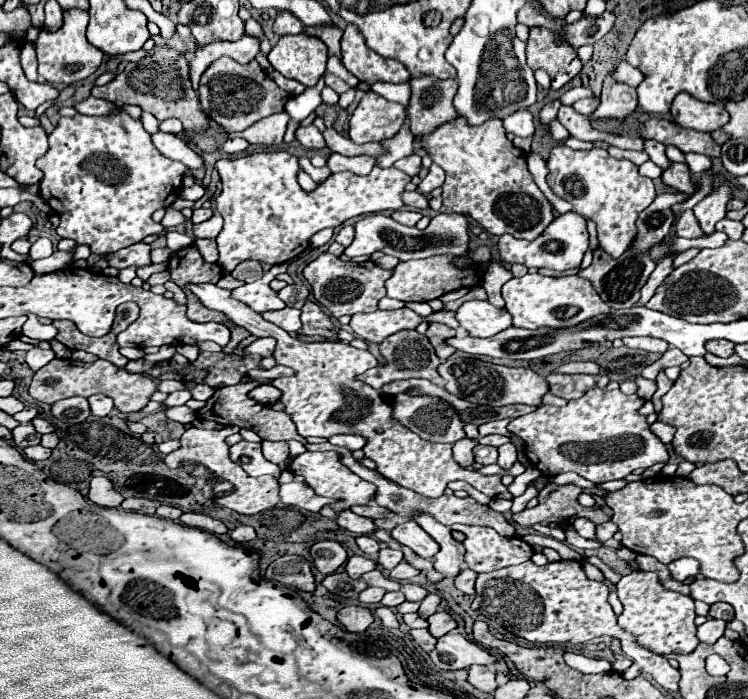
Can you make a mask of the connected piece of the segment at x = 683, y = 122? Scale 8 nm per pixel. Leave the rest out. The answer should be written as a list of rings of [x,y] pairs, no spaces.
[[[687,92],[675,96],[669,114],[675,124],[683,128],[693,128],[699,132],[713,132],[729,120],[729,114],[721,104],[701,102],[689,96]]]

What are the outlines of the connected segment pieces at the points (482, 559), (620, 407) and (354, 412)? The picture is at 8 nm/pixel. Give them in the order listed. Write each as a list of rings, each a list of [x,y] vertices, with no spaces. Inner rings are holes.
[[[455,524],[451,528],[465,534],[465,562],[467,568],[477,574],[523,564],[534,554],[533,548],[521,538],[499,536],[493,528],[465,524]]]
[[[591,388],[579,400],[569,400],[563,408],[555,406],[539,406],[535,412],[525,414],[509,422],[509,430],[515,432],[525,442],[525,456],[531,466],[541,470],[543,476],[553,478],[563,472],[577,472],[579,476],[599,484],[607,480],[621,480],[633,470],[645,470],[653,464],[667,464],[669,454],[663,442],[649,430],[645,416],[639,416],[637,410],[641,408],[643,400],[633,396],[625,396],[621,390],[605,392],[601,388]]]
[[[189,284],[185,288],[193,292],[205,308],[225,314],[233,324],[245,328],[251,336],[271,336],[277,340],[277,350],[273,358],[277,360],[277,364],[293,368],[295,376],[287,380],[273,380],[271,384],[281,390],[279,402],[283,402],[285,412],[291,416],[301,436],[305,438],[309,436],[331,438],[335,434],[363,436],[367,440],[363,452],[367,458],[371,458],[377,464],[375,470],[387,480],[403,488],[409,488],[425,498],[443,496],[447,484],[455,480],[469,482],[473,488],[487,494],[489,498],[511,498],[511,494],[507,492],[507,486],[501,484],[501,476],[483,476],[477,470],[457,466],[457,462],[453,462],[451,458],[449,444],[425,442],[417,438],[417,434],[413,434],[411,430],[395,422],[389,400],[379,390],[357,380],[359,374],[377,366],[375,356],[371,356],[367,350],[357,350],[343,342],[303,344],[291,338],[279,326],[265,322],[261,314],[249,310],[249,306],[229,298],[231,294],[229,290],[221,290],[215,284]],[[347,394],[351,394],[349,402],[347,402]]]

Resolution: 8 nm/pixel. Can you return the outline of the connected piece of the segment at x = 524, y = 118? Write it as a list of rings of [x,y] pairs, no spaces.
[[[521,110],[517,114],[511,114],[509,118],[503,120],[503,126],[509,134],[515,134],[515,136],[521,136],[521,138],[529,138],[533,136],[535,132],[535,126],[533,126],[533,116],[529,110]]]

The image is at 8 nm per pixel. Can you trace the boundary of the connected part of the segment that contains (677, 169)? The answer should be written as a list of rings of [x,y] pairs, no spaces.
[[[671,162],[671,166],[665,168],[661,178],[663,178],[663,182],[669,188],[685,192],[689,196],[693,194],[693,184],[689,180],[689,168],[687,168],[687,164],[683,164],[683,162]]]

